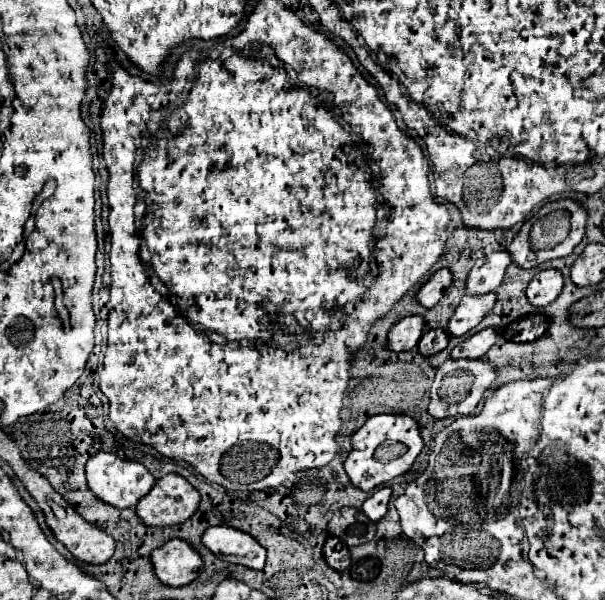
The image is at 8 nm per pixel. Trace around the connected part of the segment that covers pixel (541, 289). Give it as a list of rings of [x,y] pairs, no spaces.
[[[541,270],[527,286],[527,300],[533,306],[547,306],[561,294],[561,288],[563,278],[559,270]]]

